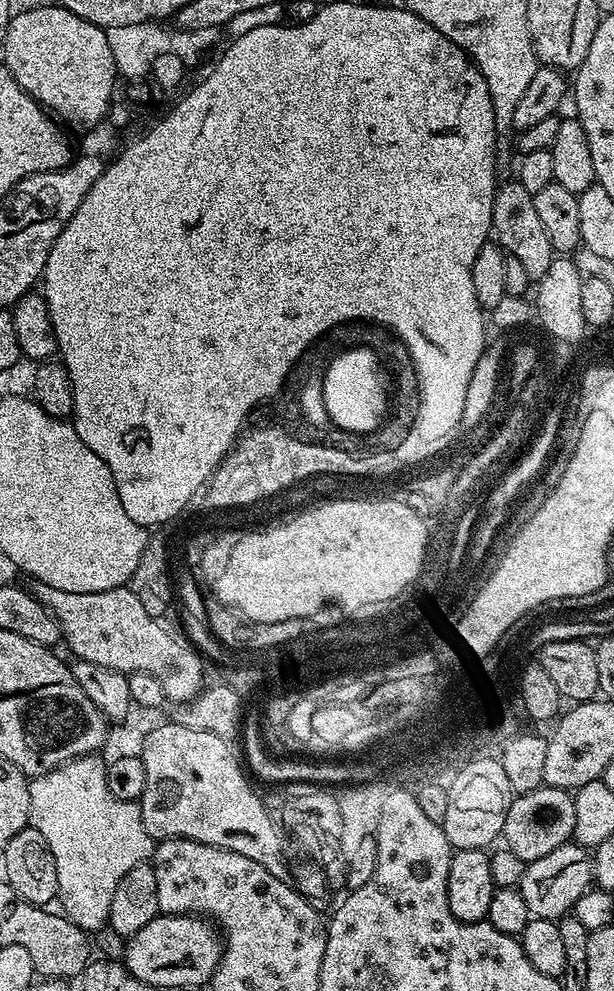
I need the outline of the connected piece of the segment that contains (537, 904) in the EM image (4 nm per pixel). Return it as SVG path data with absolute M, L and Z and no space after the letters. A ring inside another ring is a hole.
M569 842L558 846L558 850L550 850L550 854L546 854L546 858L531 861L525 867L518 887L522 898L526 898L526 906L533 918L559 921L561 916L571 913L572 907L578 902L578 898L582 898L582 894L593 887L593 884L591 851L581 844Z

